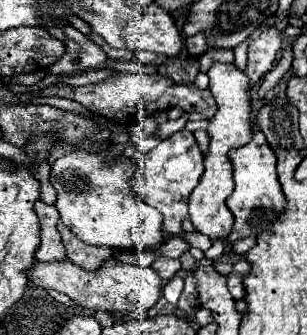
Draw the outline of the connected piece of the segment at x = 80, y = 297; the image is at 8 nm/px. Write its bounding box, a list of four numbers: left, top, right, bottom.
[25,257,161,313]

